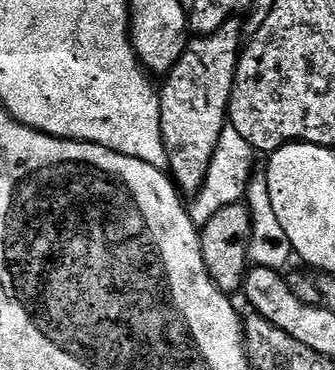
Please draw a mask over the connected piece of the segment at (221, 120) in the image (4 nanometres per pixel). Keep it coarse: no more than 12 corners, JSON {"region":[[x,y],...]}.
{"region":[[233,17],[192,38],[159,100],[169,171],[202,191],[241,54]]}

